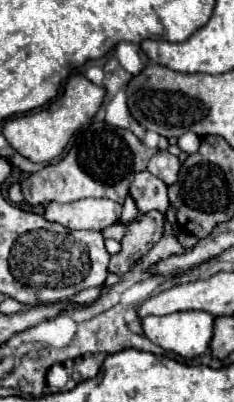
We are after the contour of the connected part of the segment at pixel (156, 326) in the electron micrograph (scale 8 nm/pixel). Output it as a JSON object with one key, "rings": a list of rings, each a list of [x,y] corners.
{"rings":[[[178,311],[170,315],[148,315],[142,319],[144,335],[184,359],[200,357],[208,351],[214,335],[214,317],[206,311]]]}

